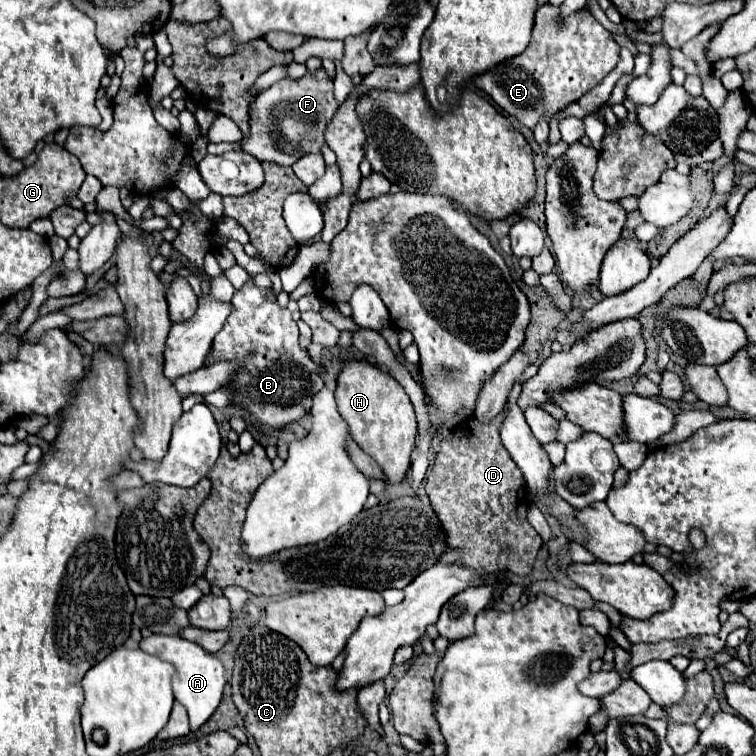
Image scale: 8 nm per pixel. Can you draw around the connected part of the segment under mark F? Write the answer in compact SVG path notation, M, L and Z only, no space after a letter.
M324 69L306 73L298 81L284 77L258 93L250 107L250 137L244 137L240 145L258 161L294 165L302 155L322 151L324 127L332 119L334 105L338 105L334 99L334 83Z

